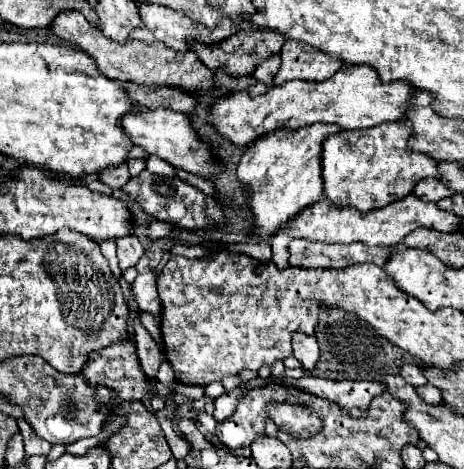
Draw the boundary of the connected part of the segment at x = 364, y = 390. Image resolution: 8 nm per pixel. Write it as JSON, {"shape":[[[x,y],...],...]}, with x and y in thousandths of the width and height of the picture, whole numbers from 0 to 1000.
{"shape":[[[651,802],[647,810],[629,810],[629,819],[664,840],[724,857],[754,887],[780,887],[789,866],[797,866],[802,849],[832,832],[828,814],[815,814],[815,810],[716,814],[716,810],[698,810],[698,806]]]}

